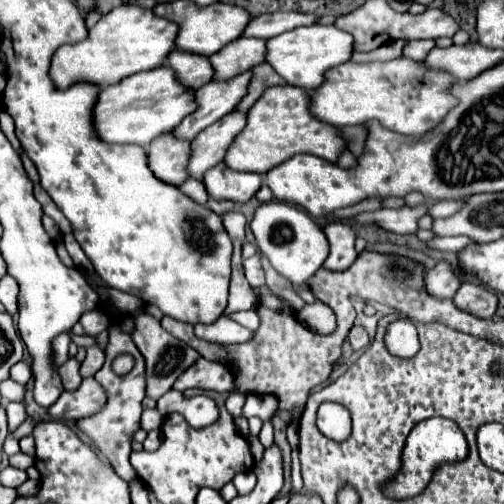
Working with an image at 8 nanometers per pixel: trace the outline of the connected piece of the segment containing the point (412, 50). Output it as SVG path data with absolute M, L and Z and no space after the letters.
M418 39L418 41L408 41L402 49L402 57L410 57L414 61L422 61L426 57L426 53L434 47L434 41L426 41L426 39Z

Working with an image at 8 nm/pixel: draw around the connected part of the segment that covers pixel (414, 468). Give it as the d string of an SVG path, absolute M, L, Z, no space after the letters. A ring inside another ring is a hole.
M446 417L424 419L410 431L404 453L402 453L402 465L400 465L398 473L382 485L382 493L386 497L398 499L398 501L412 499L420 491L424 491L424 487L428 485L434 469L440 463L462 461L464 457L466 457L466 439L464 439L464 433L460 431L460 427L452 419L446 419Z

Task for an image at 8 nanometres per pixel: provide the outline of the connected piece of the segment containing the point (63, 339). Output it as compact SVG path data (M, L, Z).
M67 333L58 335L54 341L52 341L52 359L54 359L54 367L60 367L64 361L68 361L69 345L71 338Z

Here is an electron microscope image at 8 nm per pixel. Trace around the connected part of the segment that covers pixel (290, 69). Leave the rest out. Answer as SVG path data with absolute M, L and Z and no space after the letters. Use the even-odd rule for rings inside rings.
M310 25L310 27L296 27L282 35L268 39L266 49L266 63L286 79L288 85L316 89L324 81L324 71L336 65L342 65L352 55L352 35L346 31L336 29L334 25Z

